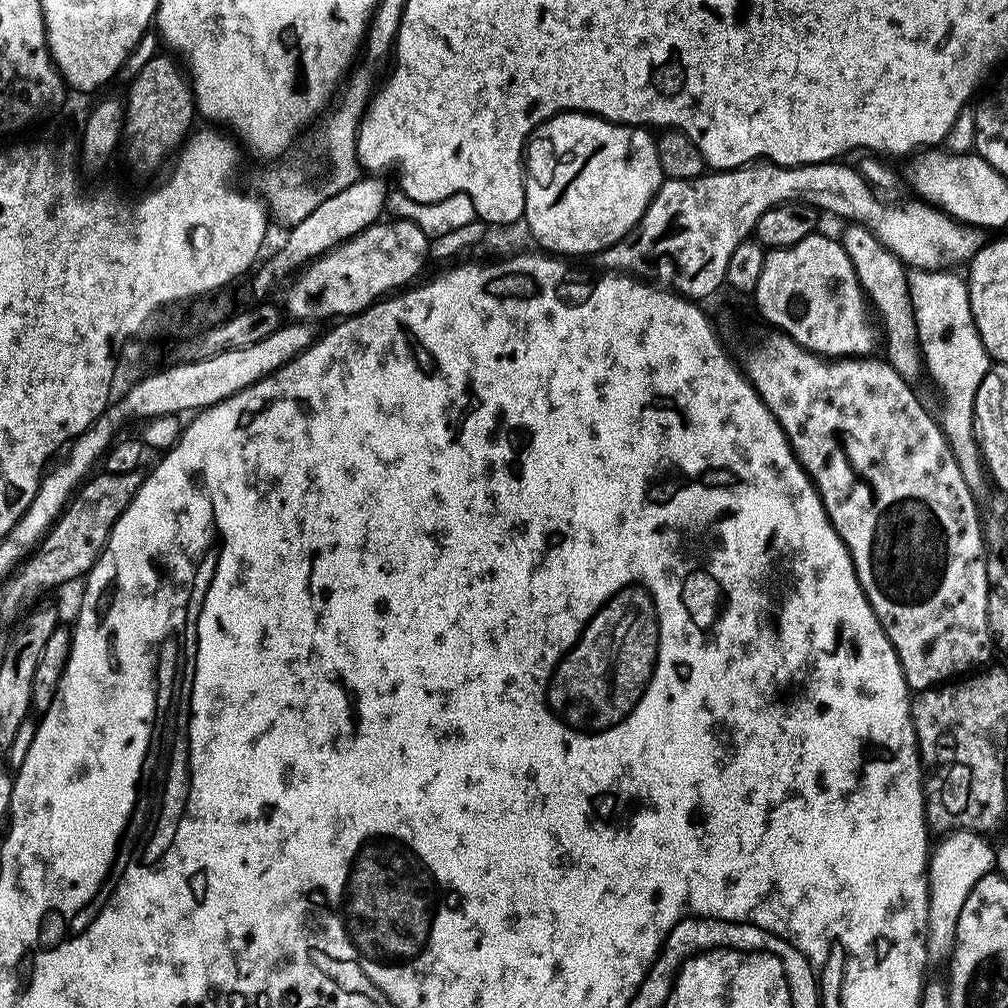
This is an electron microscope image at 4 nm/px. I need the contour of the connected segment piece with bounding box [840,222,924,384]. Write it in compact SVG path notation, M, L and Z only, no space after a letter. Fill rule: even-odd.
M849 223L840 237L841 244L855 268L861 289L867 299L874 302L880 312L883 333L886 332L886 353L884 358L904 381L914 384L923 375L923 355L917 334L916 315L913 312L912 296L908 293L908 270L904 262L885 247L867 225ZM884 326L884 328L883 328Z

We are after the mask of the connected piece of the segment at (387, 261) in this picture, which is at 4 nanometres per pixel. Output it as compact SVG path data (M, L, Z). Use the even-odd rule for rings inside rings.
M392 220L389 224L384 223L374 223L369 228L357 233L356 236L343 240L341 244L331 248L324 255L316 257L287 285L287 287L289 286L288 312L292 315L289 317L293 321L313 322L312 320L324 320L327 316L336 316L332 318L354 316L376 303L377 300L387 297L415 281L412 279L423 270L424 263L429 263L430 260L428 254L429 233L419 223L416 225L412 220Z

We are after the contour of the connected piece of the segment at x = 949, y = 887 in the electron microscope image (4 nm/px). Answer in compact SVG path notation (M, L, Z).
M961 831L959 835L948 834L940 845L933 847L928 862L928 906L930 909L930 927L928 929L929 953L947 957L956 946L958 914L970 898L970 890L978 886L983 876L996 868L996 848L988 845L978 832Z

